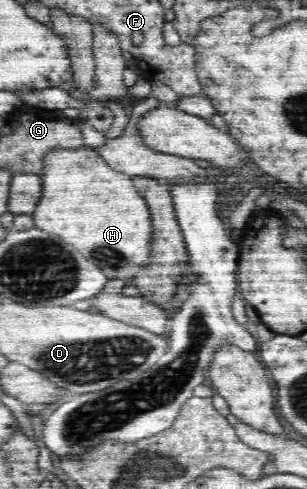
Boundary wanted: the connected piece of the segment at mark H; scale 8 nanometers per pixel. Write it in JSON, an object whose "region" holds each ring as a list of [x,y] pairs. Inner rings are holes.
{"region":[[[82,147],[50,149],[42,157],[42,196],[34,210],[35,227],[58,236],[71,244],[89,262],[106,273],[107,278],[120,278],[128,282],[139,266],[145,265],[150,252],[150,213],[145,200],[134,188],[132,176],[113,169],[95,149]]]}

